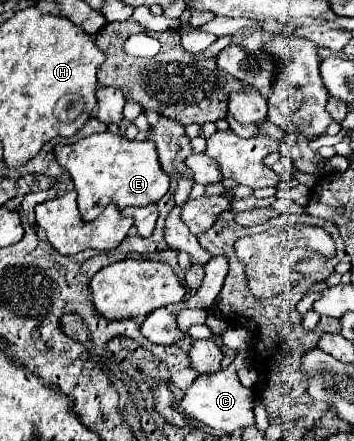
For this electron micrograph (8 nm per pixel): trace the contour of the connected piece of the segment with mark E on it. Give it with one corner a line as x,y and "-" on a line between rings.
96,133
72,145
56,145
54,155
72,175
74,189
78,191
78,209
84,221
96,219
110,203
118,209
144,207
168,193
170,177
162,171
156,147
150,139
128,141
120,135

